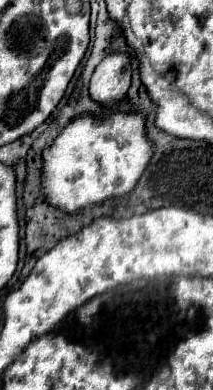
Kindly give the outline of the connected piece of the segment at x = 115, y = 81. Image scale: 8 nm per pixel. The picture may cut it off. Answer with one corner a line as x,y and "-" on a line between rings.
110,53
106,55
90,79
90,97
96,103
112,105
120,101
130,87
130,55

